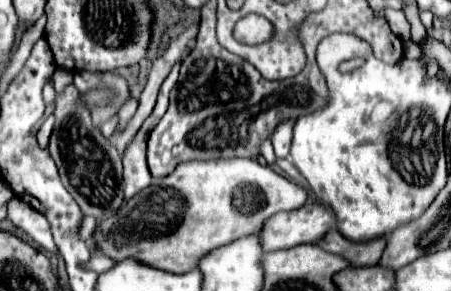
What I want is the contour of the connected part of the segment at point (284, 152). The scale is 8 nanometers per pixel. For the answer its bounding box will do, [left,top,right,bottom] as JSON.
[273,121,295,157]

